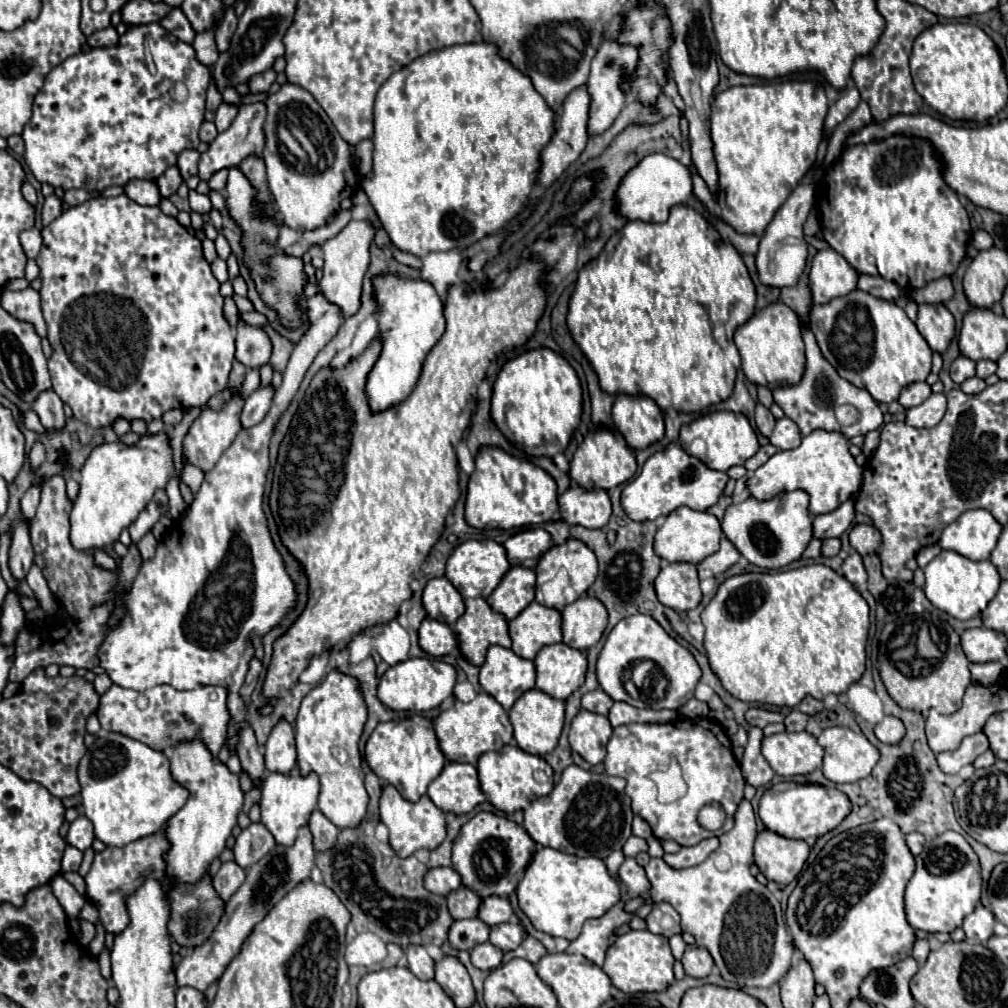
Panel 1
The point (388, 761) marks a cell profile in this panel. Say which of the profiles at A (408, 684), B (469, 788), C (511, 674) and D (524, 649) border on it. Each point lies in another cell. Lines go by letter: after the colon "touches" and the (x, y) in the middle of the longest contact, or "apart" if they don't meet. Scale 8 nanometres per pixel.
A: touches (412, 712)
B: touches (436, 777)
C: apart
D: apart

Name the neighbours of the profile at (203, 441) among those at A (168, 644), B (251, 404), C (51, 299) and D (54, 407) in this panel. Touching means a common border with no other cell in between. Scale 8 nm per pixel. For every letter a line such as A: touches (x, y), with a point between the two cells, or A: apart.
A: touches (224, 451)
B: touches (241, 412)
C: touches (228, 373)
D: apart

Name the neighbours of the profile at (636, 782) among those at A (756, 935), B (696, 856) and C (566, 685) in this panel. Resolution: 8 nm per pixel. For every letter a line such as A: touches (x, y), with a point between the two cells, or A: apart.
A: touches (733, 820)
B: touches (700, 841)
C: apart

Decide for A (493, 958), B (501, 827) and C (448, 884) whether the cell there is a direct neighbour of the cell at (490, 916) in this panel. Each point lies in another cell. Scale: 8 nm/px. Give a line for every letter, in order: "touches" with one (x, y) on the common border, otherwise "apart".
A: apart
B: touches (495, 895)
C: apart

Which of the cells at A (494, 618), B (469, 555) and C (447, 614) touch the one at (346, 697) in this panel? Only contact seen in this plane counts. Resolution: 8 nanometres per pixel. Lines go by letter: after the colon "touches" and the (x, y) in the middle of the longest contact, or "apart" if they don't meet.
A: apart
B: apart
C: apart

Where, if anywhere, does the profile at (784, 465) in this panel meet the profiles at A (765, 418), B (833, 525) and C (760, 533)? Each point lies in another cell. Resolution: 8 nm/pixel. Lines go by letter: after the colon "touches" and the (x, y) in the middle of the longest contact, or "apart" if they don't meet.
A: apart
B: touches (834, 509)
C: touches (808, 501)

